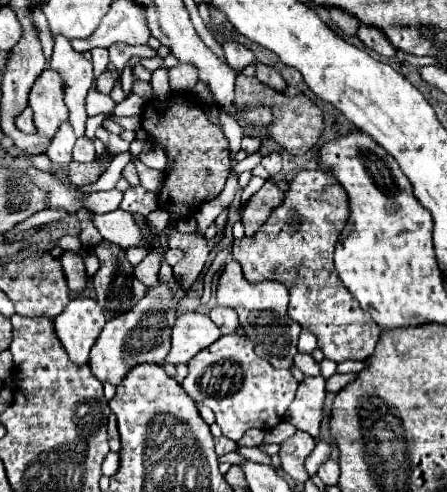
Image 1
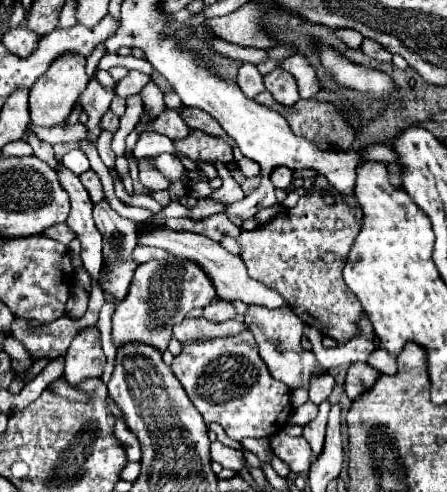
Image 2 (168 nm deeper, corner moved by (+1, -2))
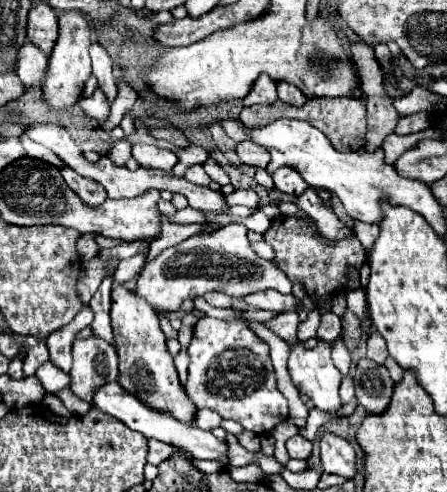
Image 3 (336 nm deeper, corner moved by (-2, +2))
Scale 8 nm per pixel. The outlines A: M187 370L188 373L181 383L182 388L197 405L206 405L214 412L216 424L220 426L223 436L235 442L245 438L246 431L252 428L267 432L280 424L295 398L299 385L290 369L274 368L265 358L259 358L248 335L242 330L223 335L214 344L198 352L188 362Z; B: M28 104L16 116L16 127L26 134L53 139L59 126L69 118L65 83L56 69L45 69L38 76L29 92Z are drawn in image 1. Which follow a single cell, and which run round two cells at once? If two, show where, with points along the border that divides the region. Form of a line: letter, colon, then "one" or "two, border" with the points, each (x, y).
A: one
B: two, border (29, 107), (32, 120), (36, 133)

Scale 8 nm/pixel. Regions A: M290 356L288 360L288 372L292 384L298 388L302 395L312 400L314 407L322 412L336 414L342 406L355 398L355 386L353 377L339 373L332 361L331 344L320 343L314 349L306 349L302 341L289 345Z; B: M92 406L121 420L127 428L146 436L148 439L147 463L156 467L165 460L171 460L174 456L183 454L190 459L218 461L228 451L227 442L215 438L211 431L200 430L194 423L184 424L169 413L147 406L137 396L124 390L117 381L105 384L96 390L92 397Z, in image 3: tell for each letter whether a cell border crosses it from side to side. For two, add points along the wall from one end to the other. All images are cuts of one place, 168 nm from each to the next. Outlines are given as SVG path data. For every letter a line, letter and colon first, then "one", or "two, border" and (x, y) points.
A: two, border (342, 377), (338, 394), (343, 404)
B: two, border (148, 439), (158, 439), (163, 443), (175, 446), (183, 453)

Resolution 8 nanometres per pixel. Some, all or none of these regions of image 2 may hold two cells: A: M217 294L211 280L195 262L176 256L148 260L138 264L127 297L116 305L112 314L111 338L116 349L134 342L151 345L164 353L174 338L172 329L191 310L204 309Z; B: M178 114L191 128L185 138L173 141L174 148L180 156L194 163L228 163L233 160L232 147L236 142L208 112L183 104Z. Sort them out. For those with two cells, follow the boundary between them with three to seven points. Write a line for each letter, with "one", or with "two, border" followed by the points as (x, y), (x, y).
A: one
B: two, border (191, 129), (197, 128), (209, 134), (221, 136), (232, 146)

